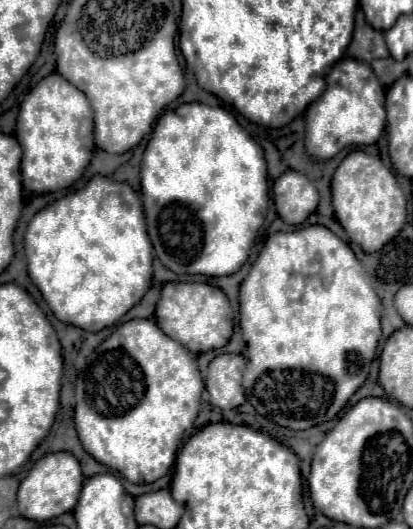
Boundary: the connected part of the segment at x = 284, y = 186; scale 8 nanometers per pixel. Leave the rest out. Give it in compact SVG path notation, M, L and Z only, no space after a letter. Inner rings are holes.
M285 171L273 185L273 201L285 223L301 225L317 209L319 193L303 173Z

